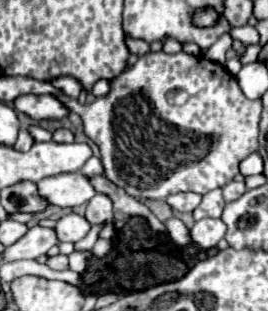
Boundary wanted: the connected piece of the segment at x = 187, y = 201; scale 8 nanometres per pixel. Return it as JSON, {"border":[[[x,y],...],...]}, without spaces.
{"border":[[[193,192],[173,194],[167,198],[167,204],[177,212],[193,212],[201,204],[201,198],[203,198],[201,194],[193,194]]]}

